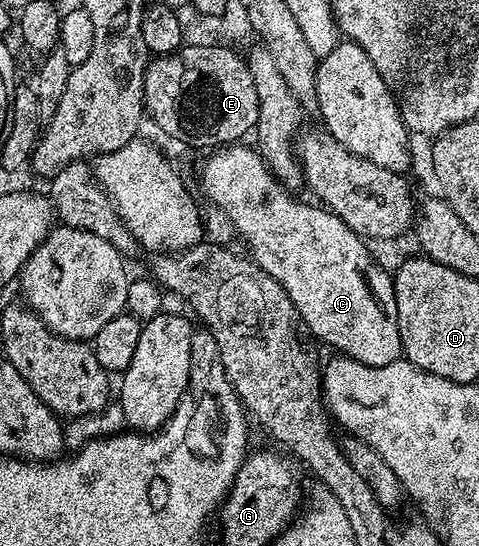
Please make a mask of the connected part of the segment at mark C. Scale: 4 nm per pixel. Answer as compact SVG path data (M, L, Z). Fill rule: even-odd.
M228 144L212 153L215 155L203 166L203 190L217 205L223 206L236 232L247 241L250 257L269 272L273 280L283 285L289 300L293 300L302 325L304 322L335 352L366 366L393 364L403 357L395 284L392 275L383 271L386 269L376 261L372 251L367 251L368 243L322 205L295 202L296 195L271 175L271 169L263 162L258 149L251 147L250 150L243 145L247 144Z

